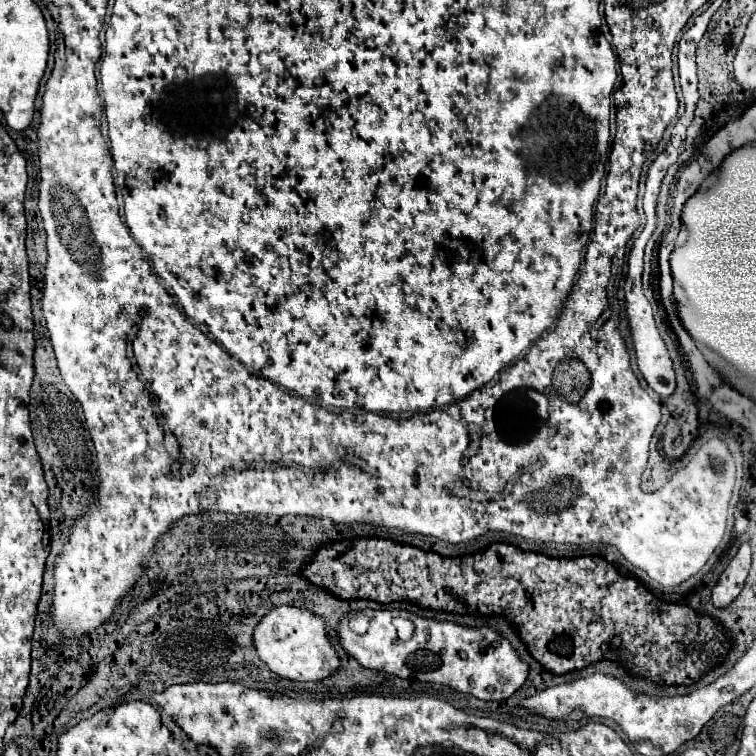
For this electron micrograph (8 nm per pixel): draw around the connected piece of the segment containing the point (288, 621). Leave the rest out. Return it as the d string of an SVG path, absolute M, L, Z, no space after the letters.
M296 606L272 608L256 626L252 634L258 658L278 676L298 682L318 682L338 670L338 654L326 638L326 628L320 616L300 610Z

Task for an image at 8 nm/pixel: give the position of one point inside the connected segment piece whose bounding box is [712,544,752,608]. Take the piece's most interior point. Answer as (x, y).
(731, 581)

